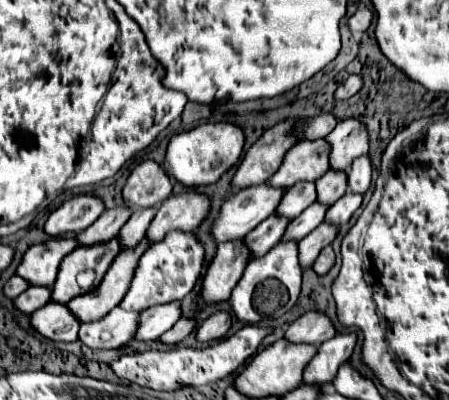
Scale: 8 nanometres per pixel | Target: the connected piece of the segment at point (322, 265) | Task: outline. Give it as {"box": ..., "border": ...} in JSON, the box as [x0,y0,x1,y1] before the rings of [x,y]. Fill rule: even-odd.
{"box":[313,247,335,275],"border":[[[325,247],[325,249],[319,253],[319,257],[315,259],[313,271],[317,271],[319,275],[325,275],[325,273],[333,267],[333,263],[335,263],[335,253],[333,253],[331,247]]]}

